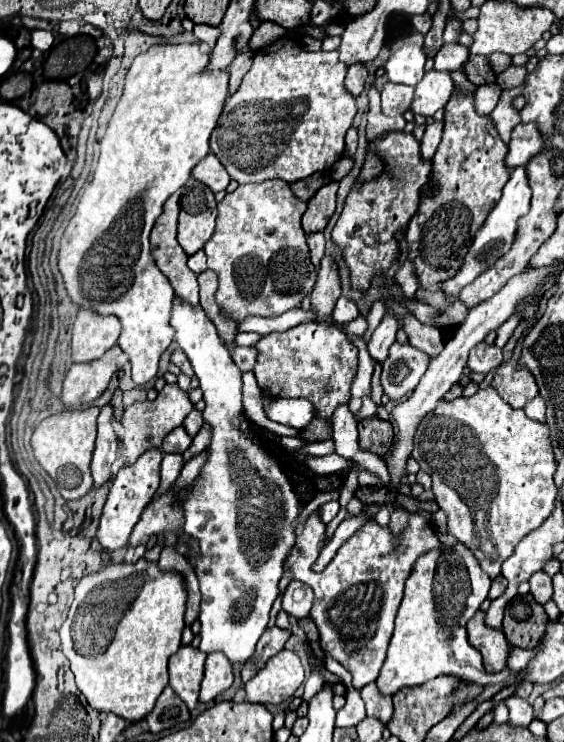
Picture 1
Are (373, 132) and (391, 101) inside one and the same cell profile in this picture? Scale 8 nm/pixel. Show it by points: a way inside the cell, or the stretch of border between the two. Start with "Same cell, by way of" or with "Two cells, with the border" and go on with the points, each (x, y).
Two cells, with the border (381, 91), (382, 113), (390, 117), (403, 115)

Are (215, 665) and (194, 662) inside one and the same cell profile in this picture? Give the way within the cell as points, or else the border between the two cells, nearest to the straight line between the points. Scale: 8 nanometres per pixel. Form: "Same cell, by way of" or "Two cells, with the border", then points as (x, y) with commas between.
Two cells, with the border (199, 701), (201, 682), (204, 678), (205, 660), (207, 654)

